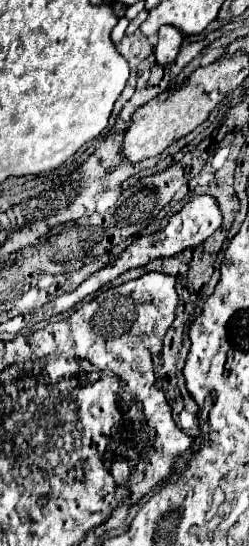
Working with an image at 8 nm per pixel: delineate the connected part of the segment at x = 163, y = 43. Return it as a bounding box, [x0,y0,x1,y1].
[154,26,182,66]

